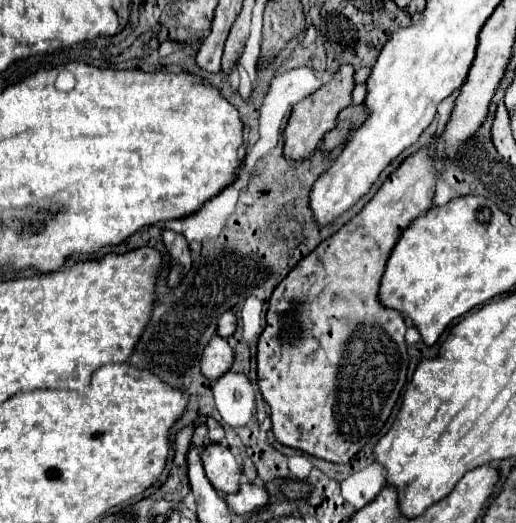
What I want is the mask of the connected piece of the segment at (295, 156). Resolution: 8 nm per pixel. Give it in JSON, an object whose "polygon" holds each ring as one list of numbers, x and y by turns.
{"polygon":[[342,66,328,84,324,84,312,96,304,98,300,104,294,106,292,116,288,120,288,126,282,132,282,138,284,138,284,158,288,158,292,162,306,160,320,146,324,134,334,128,338,112,342,108,350,106,350,92,354,88,352,76,354,76,354,68,352,66]]}

